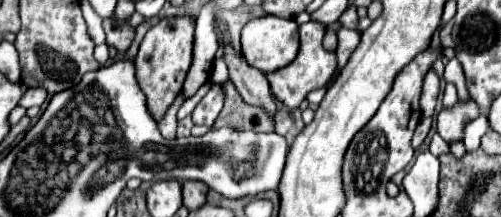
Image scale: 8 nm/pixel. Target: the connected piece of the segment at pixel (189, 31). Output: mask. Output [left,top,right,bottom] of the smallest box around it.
[136,16,194,120]

